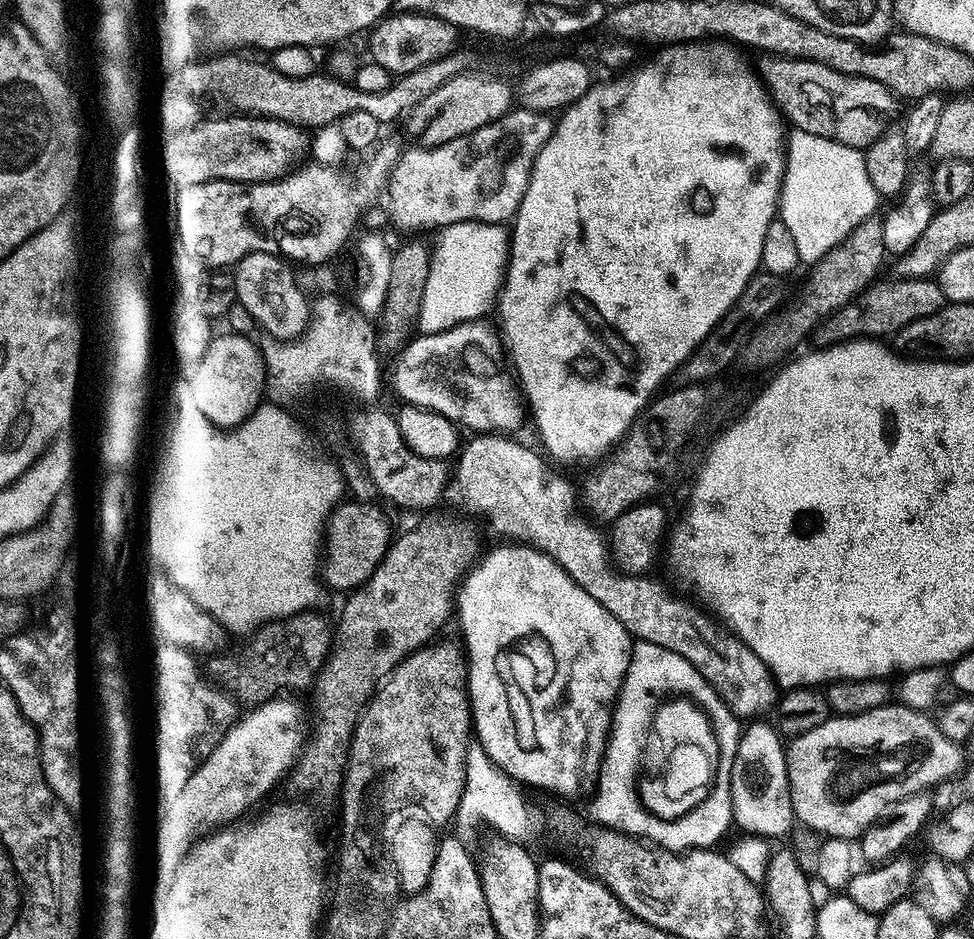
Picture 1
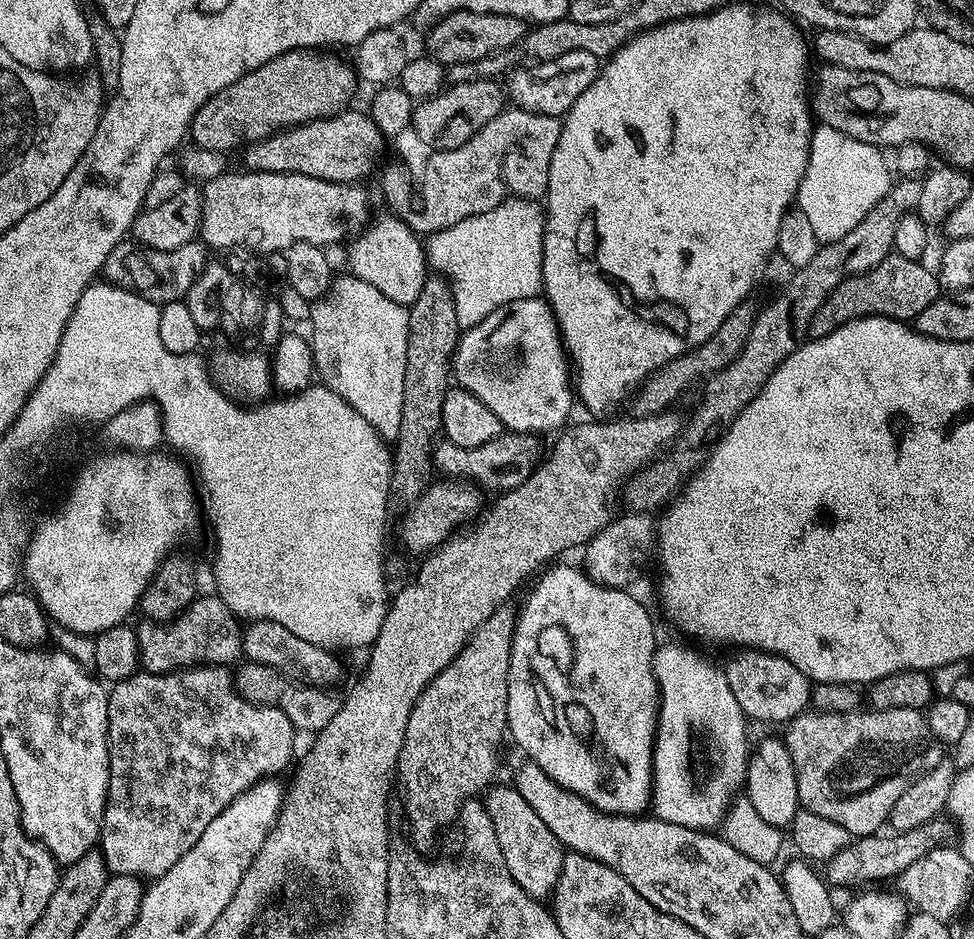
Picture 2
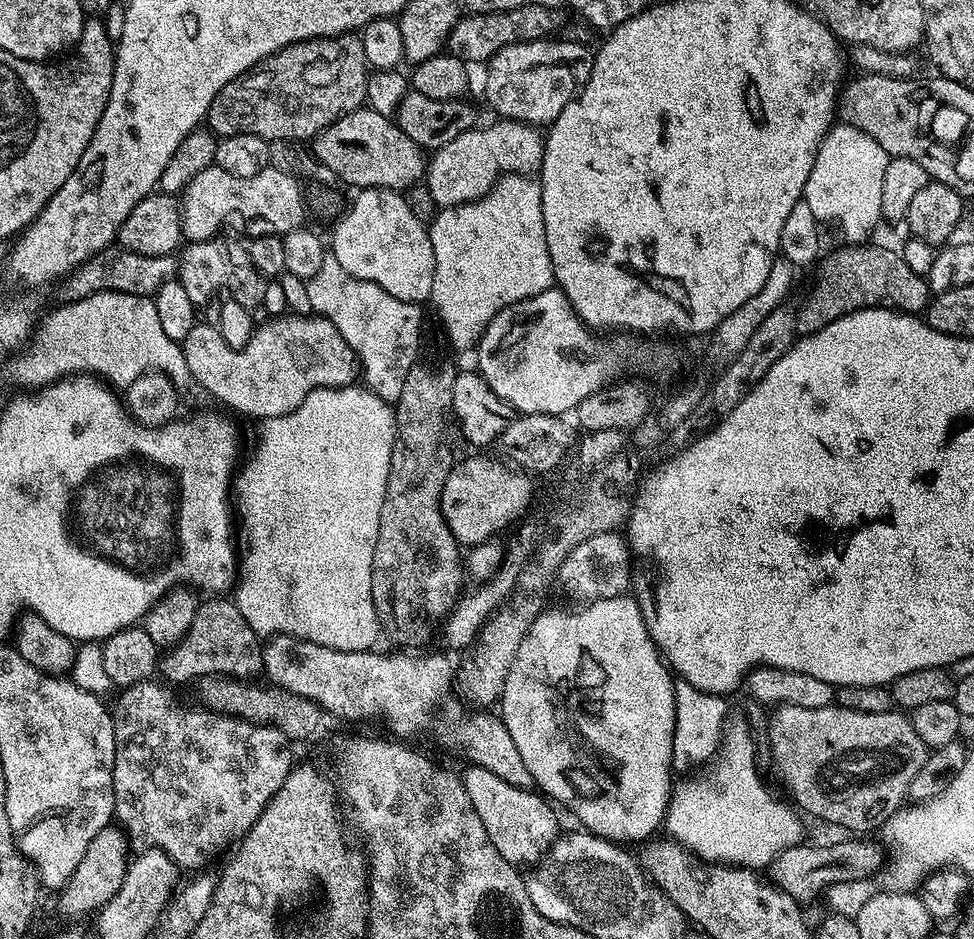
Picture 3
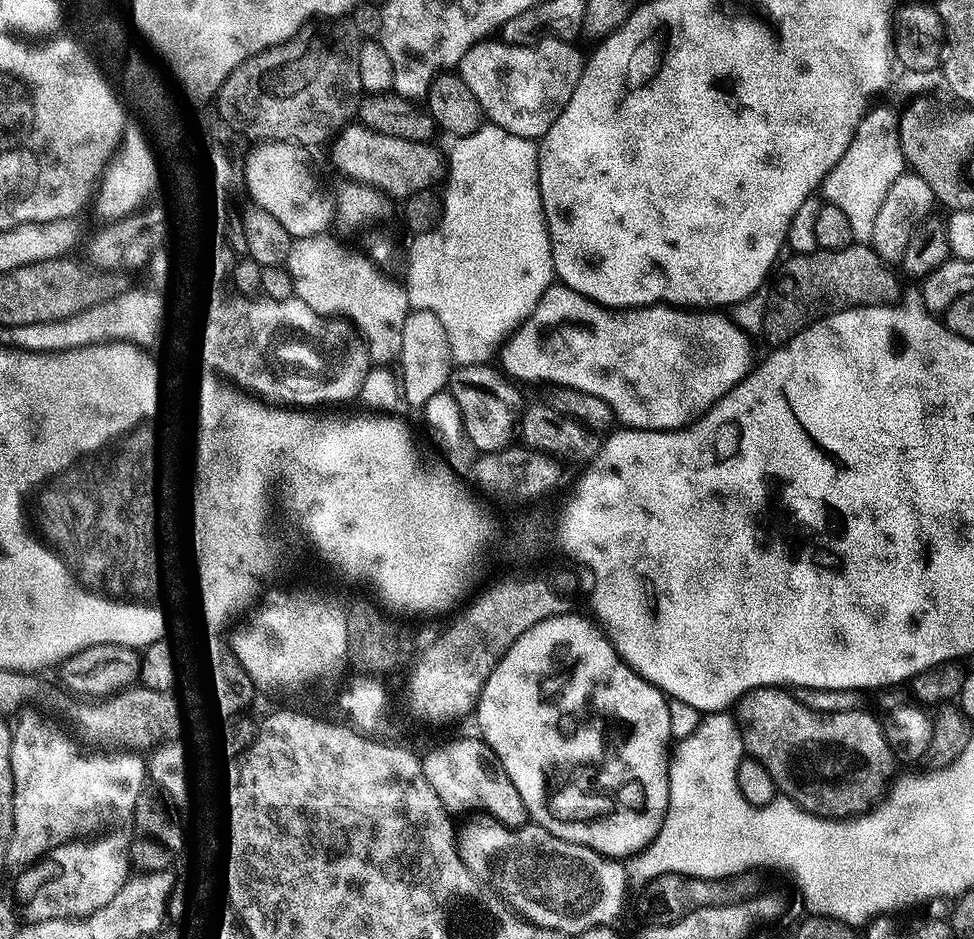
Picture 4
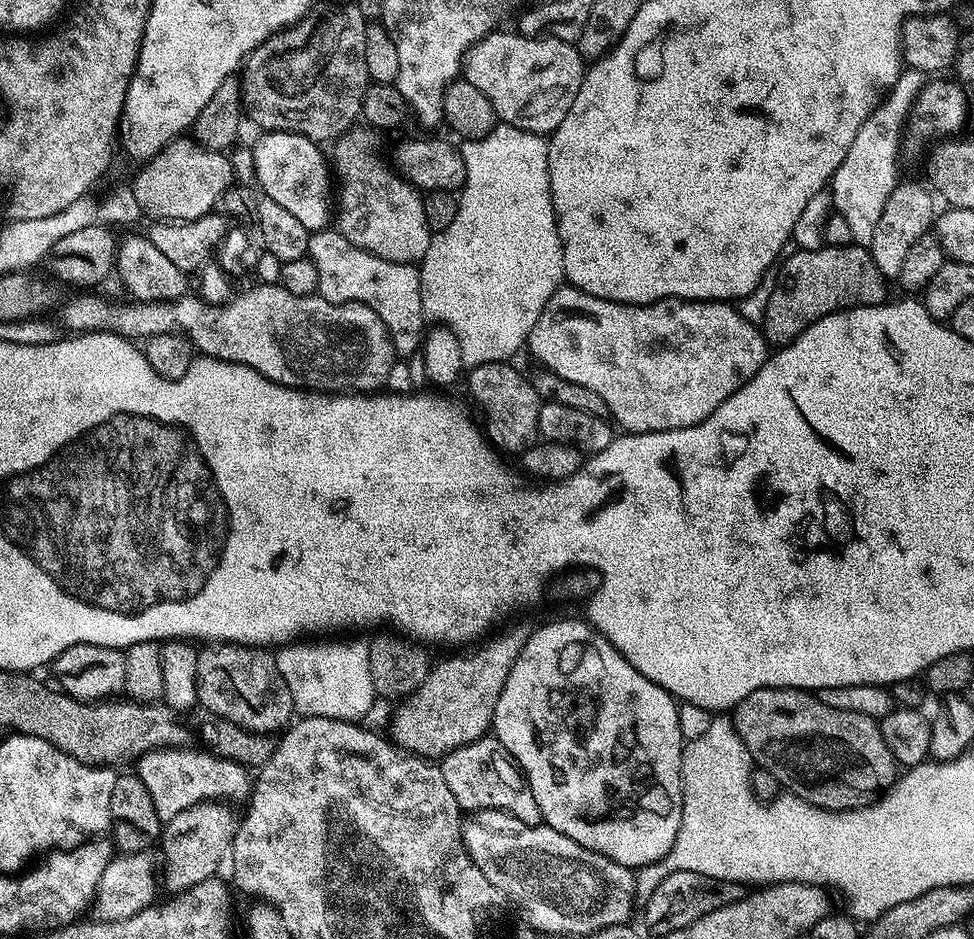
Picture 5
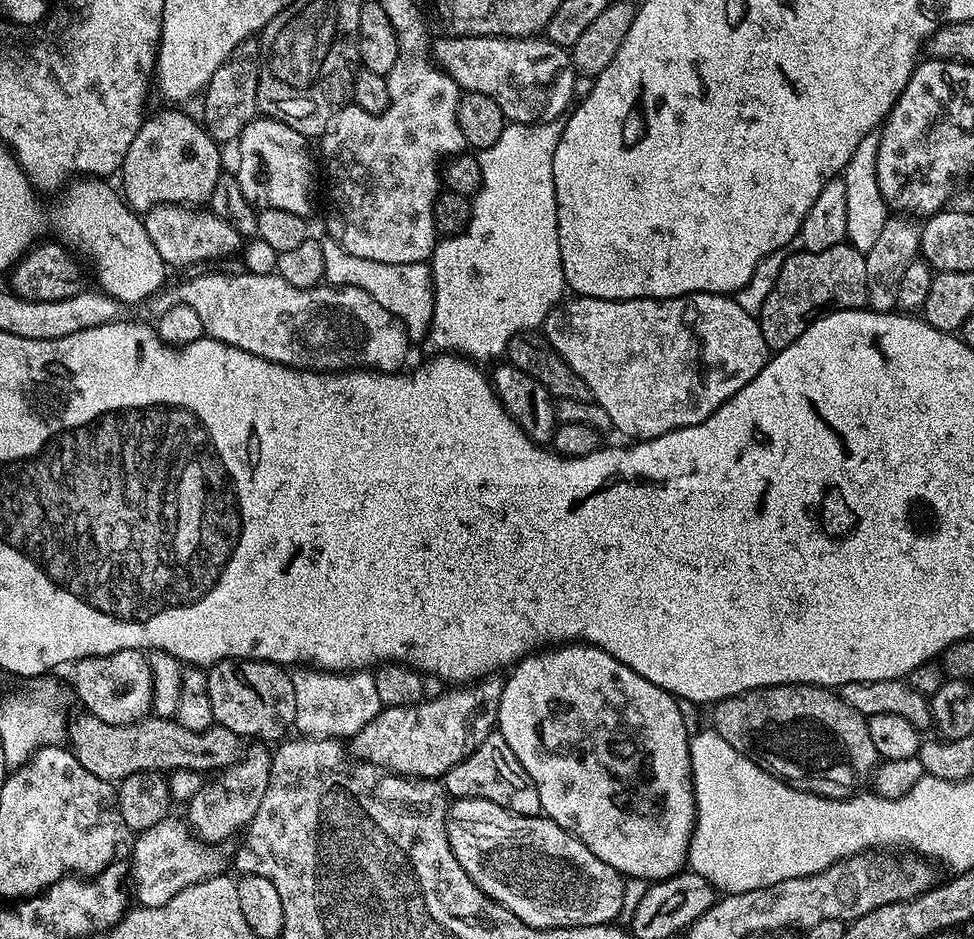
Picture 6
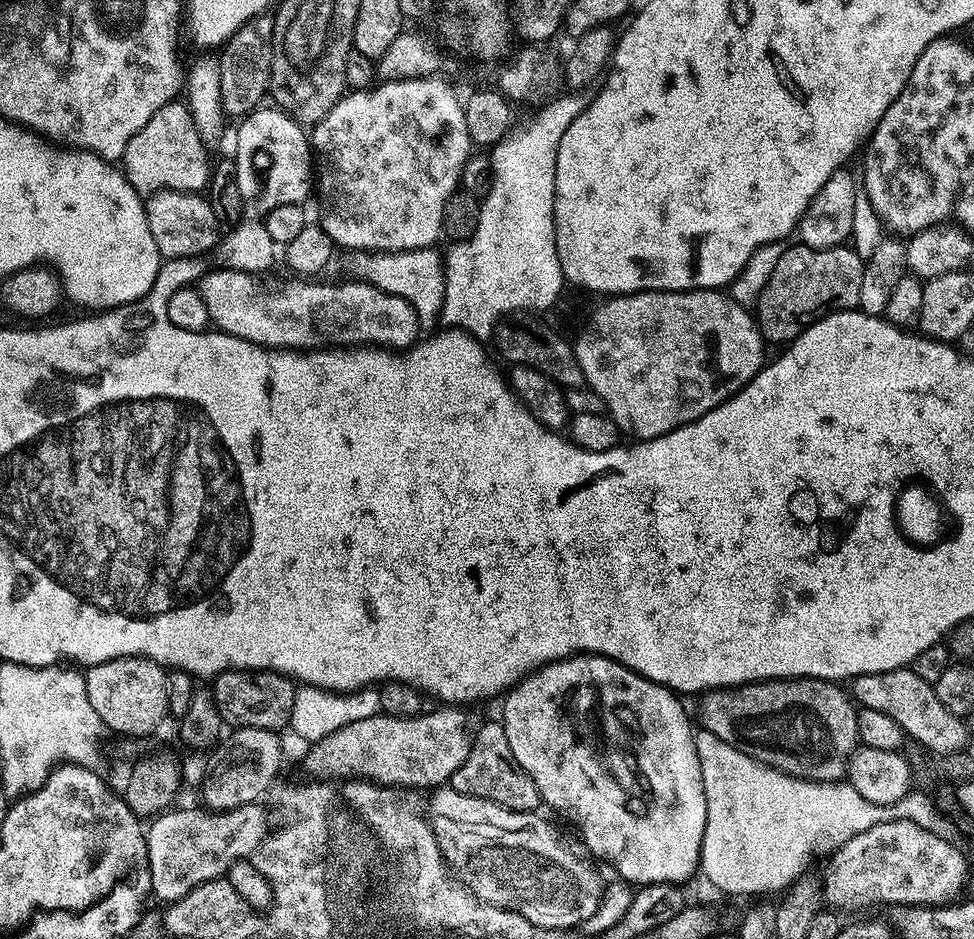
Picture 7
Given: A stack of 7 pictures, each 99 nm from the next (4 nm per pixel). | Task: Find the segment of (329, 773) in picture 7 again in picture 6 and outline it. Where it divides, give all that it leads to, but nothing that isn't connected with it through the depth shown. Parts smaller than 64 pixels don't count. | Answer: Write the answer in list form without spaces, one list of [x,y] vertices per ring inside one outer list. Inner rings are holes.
[[[493,674],[475,681],[474,686],[452,686],[449,692],[441,696],[429,695],[418,704],[383,707],[380,713],[360,732],[351,737],[350,748],[355,759],[365,760],[367,764],[376,764],[385,772],[394,772],[397,776],[419,776],[421,778],[443,778],[450,769],[458,766],[471,752],[478,750],[482,742],[497,727],[496,715],[500,709],[500,699],[504,689],[504,680]]]

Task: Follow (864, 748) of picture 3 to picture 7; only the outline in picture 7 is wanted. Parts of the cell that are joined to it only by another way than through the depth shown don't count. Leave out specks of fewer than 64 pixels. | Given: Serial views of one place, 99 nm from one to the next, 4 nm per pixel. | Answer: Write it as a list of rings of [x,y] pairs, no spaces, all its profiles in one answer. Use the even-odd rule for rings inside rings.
[[[798,676],[786,680],[755,680],[752,684],[737,684],[734,688],[714,688],[703,693],[700,700],[700,724],[703,731],[722,738],[742,754],[764,764],[797,776],[803,780],[839,780],[848,774],[852,753],[858,747],[857,705],[839,683],[819,680],[813,676]]]

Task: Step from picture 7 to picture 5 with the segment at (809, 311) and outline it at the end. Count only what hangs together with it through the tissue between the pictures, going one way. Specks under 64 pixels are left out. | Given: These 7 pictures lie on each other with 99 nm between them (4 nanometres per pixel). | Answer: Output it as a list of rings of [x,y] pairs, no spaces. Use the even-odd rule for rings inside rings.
[[[848,242],[845,248],[825,246],[818,250],[796,250],[793,253],[788,261],[785,259],[779,265],[776,285],[770,294],[762,321],[764,339],[769,345],[792,343],[809,331],[814,322],[831,312],[842,312],[849,308],[874,308],[877,304],[885,303],[886,279],[876,268],[867,247]]]

